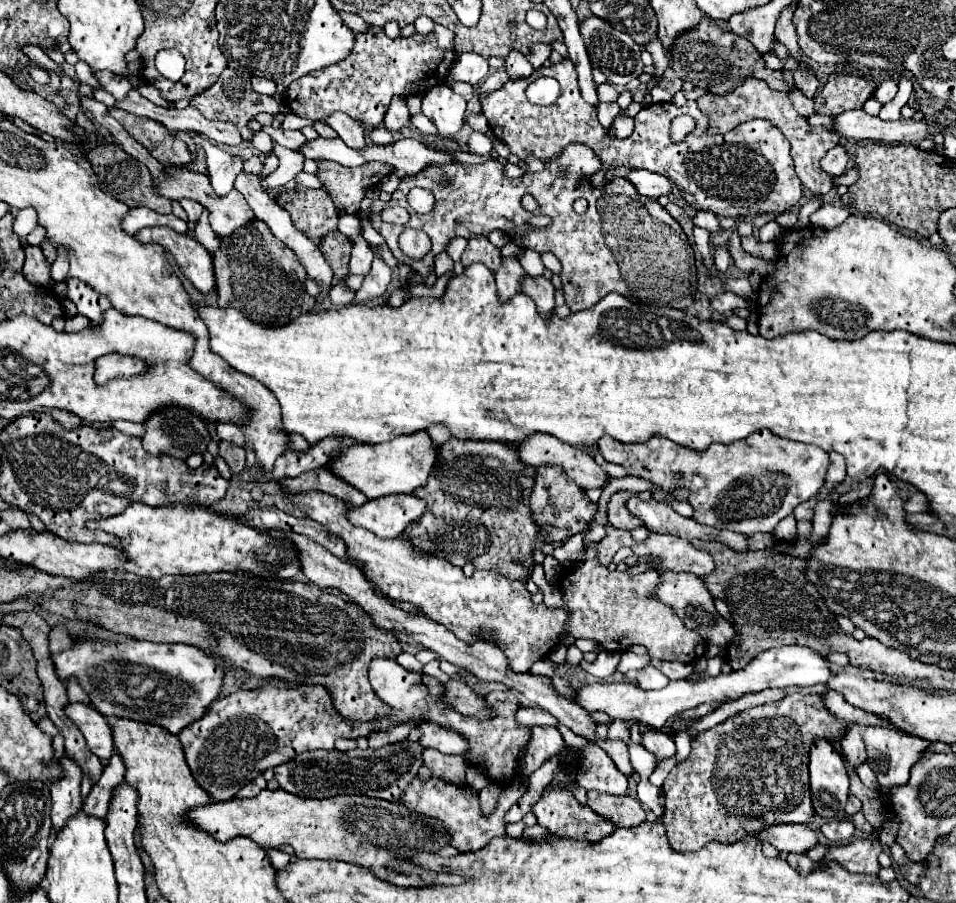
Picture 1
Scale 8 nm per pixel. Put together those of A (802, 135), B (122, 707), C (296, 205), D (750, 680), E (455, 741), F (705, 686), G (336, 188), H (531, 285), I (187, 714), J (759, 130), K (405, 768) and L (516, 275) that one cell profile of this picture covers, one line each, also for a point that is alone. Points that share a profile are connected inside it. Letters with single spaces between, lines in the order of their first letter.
A
B I
C
D F
E
G
H
J
K
L

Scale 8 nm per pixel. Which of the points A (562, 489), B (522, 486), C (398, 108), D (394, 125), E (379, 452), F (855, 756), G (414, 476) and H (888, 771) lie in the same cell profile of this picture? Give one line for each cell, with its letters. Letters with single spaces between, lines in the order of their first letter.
A
B
C D
E G
F
H

